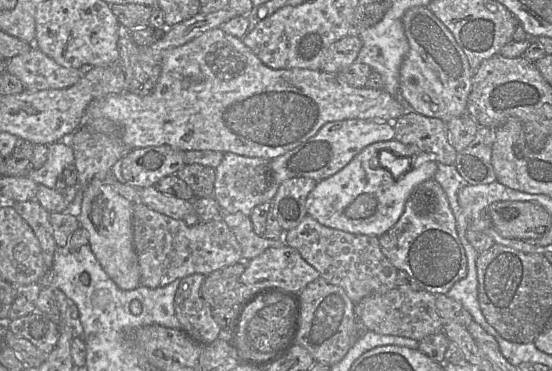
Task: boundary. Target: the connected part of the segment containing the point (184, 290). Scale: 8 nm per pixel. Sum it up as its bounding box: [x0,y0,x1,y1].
[174,273,222,345]

